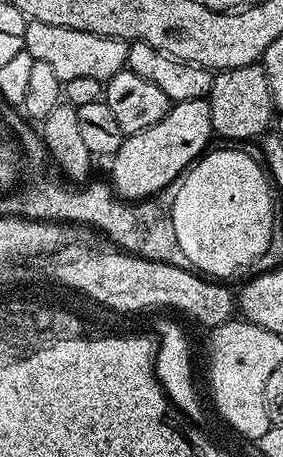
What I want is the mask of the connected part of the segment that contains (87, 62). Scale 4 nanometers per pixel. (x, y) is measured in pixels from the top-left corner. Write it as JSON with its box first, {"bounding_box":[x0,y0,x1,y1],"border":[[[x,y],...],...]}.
{"bounding_box":[24,19,129,84],"border":[[[29,19],[25,24],[24,51],[31,53],[33,61],[47,64],[62,84],[75,77],[95,77],[95,81],[104,84],[115,77],[115,73],[126,70],[129,43],[110,35],[96,35],[79,29],[67,29],[63,25],[47,25],[47,21]]]}

